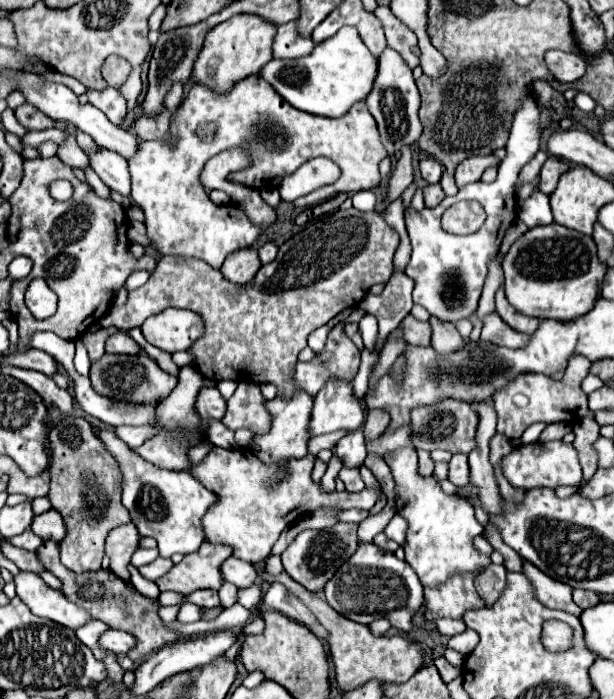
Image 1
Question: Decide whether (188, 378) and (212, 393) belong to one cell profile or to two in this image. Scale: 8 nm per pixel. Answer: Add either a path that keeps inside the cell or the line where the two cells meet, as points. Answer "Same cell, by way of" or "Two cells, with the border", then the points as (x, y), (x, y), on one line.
Two cells, with the border (189, 433), (191, 431), (201, 428), (201, 418), (198, 414), (198, 411), (196, 410), (195, 405), (198, 394), (200, 393), (200, 390), (203, 388)

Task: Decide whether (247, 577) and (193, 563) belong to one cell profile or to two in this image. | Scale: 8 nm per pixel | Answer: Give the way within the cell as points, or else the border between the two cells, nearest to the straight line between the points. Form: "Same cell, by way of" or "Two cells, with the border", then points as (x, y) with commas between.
Two cells, with the border (225, 581), (222, 576), (221, 565), (228, 558), (230, 558), (230, 556), (233, 555)

